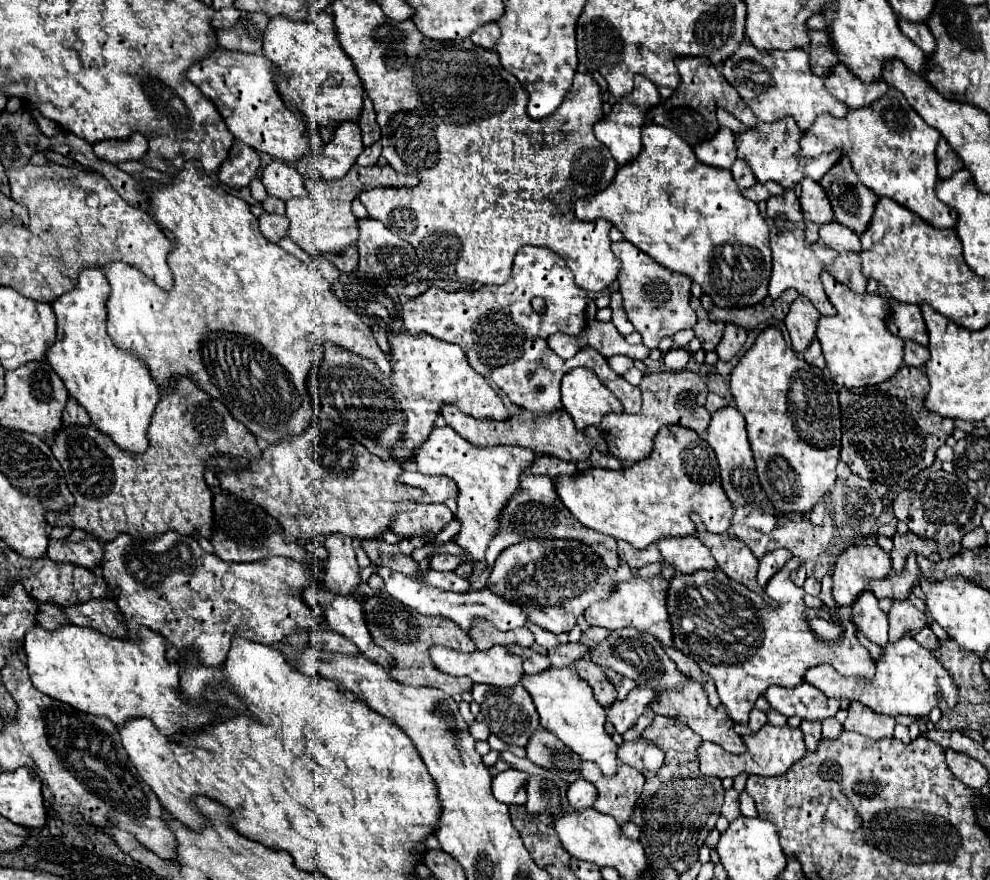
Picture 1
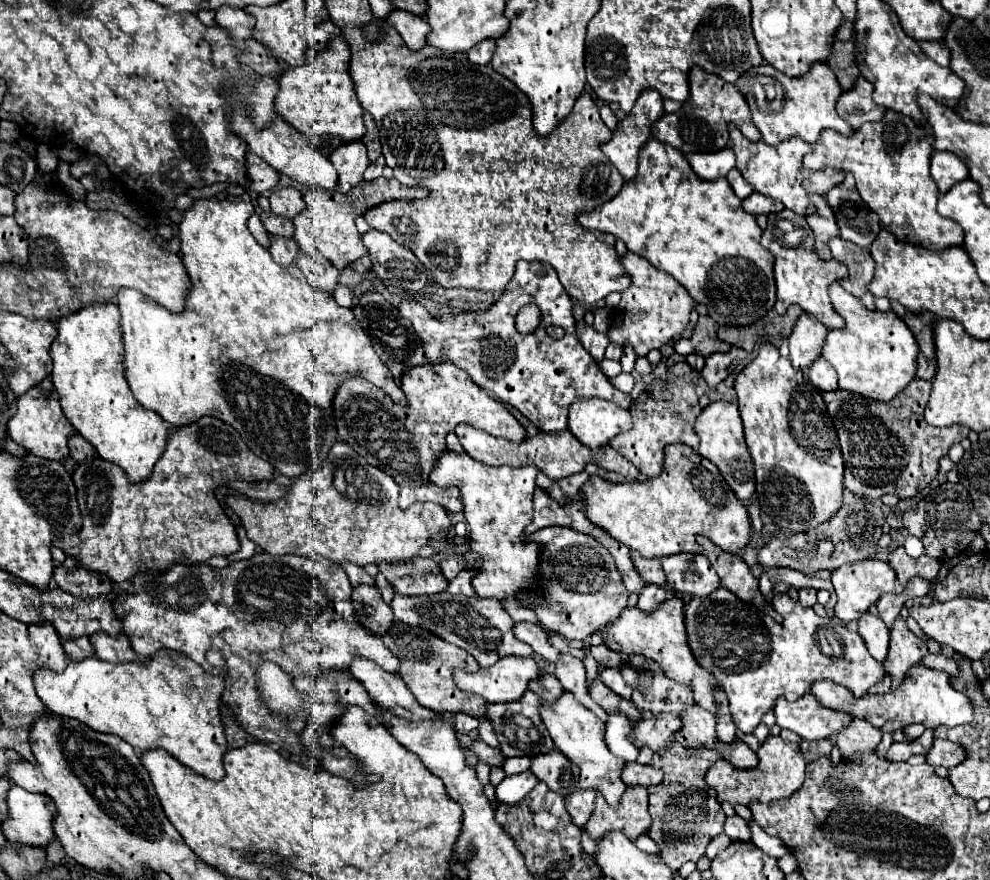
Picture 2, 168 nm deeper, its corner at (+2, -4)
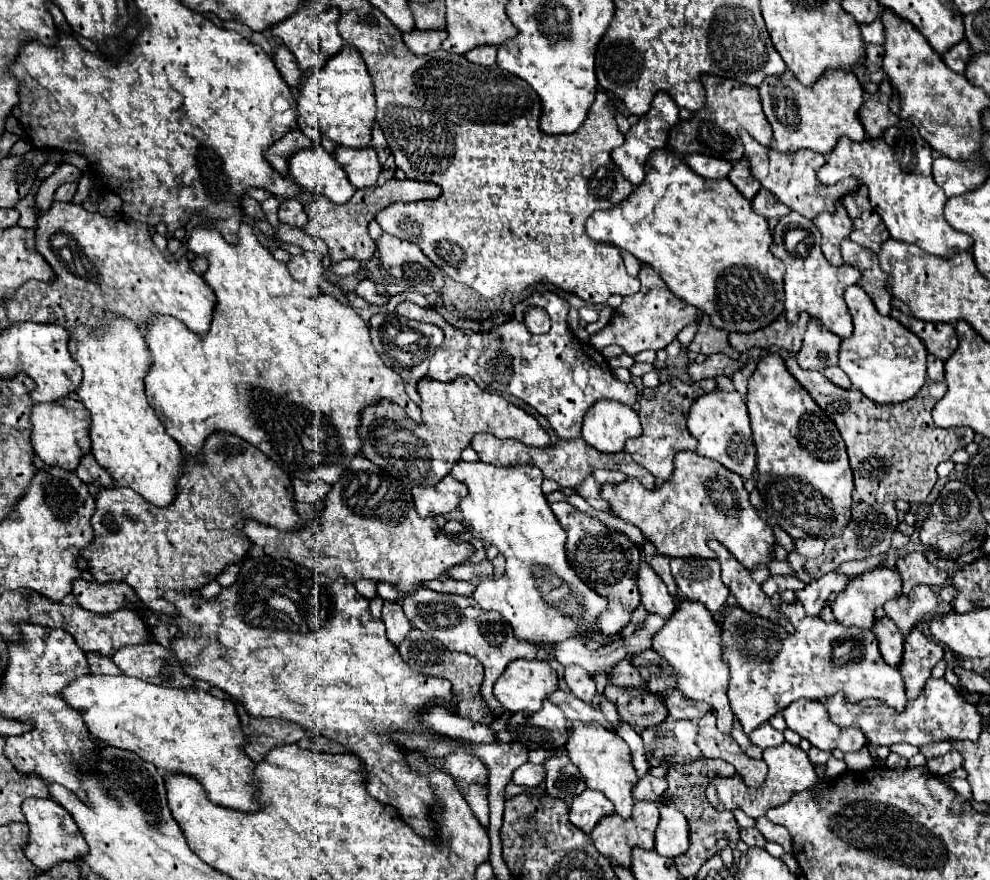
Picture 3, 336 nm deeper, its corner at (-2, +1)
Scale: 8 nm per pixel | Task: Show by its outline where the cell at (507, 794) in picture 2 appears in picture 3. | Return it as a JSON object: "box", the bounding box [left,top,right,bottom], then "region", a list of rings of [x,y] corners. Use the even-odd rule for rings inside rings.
{"box":[512,762,546,786],"region":[[[526,762],[522,764],[522,768],[518,768],[514,774],[512,774],[512,782],[516,784],[524,784],[524,786],[540,786],[546,778],[546,770],[542,764],[532,764],[532,762]]]}

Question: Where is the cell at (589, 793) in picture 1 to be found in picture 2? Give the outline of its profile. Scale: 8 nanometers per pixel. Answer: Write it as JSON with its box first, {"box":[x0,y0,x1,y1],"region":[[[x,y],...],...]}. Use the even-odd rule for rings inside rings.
{"box":[566,789,596,827],"region":[[[578,789],[566,797],[566,809],[578,827],[584,827],[592,815],[596,793],[592,789]]]}

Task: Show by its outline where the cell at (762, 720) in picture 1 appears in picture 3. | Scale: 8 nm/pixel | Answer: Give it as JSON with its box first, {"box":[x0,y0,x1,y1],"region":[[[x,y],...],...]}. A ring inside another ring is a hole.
{"box":[750,722,784,748],"region":[[[768,722],[762,724],[760,728],[756,728],[752,734],[750,734],[750,740],[760,746],[760,748],[768,748],[768,746],[778,746],[780,742],[784,742],[784,734],[774,730]]]}

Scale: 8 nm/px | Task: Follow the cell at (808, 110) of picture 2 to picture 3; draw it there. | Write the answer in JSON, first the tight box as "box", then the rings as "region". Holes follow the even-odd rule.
{"box":[760,72,866,154],"region":[[[792,72],[770,76],[760,86],[764,114],[774,130],[778,152],[796,152],[808,148],[818,154],[830,154],[838,138],[848,136],[856,142],[866,140],[866,130],[858,118],[864,104],[864,90],[852,72],[826,72],[814,86],[802,86]]]}

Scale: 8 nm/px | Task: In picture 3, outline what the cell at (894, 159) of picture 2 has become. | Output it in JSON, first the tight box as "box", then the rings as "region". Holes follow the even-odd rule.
{"box":[818,120,970,258],"region":[[[900,120],[884,134],[884,138],[854,142],[844,136],[838,140],[828,164],[818,170],[818,180],[826,186],[832,186],[848,176],[858,178],[868,186],[870,202],[894,240],[916,244],[924,252],[940,258],[948,258],[952,250],[970,250],[970,236],[954,230],[944,220],[942,212],[948,198],[932,178],[932,148],[926,144],[926,140],[922,140],[918,128],[914,128],[914,124],[908,120]]]}

